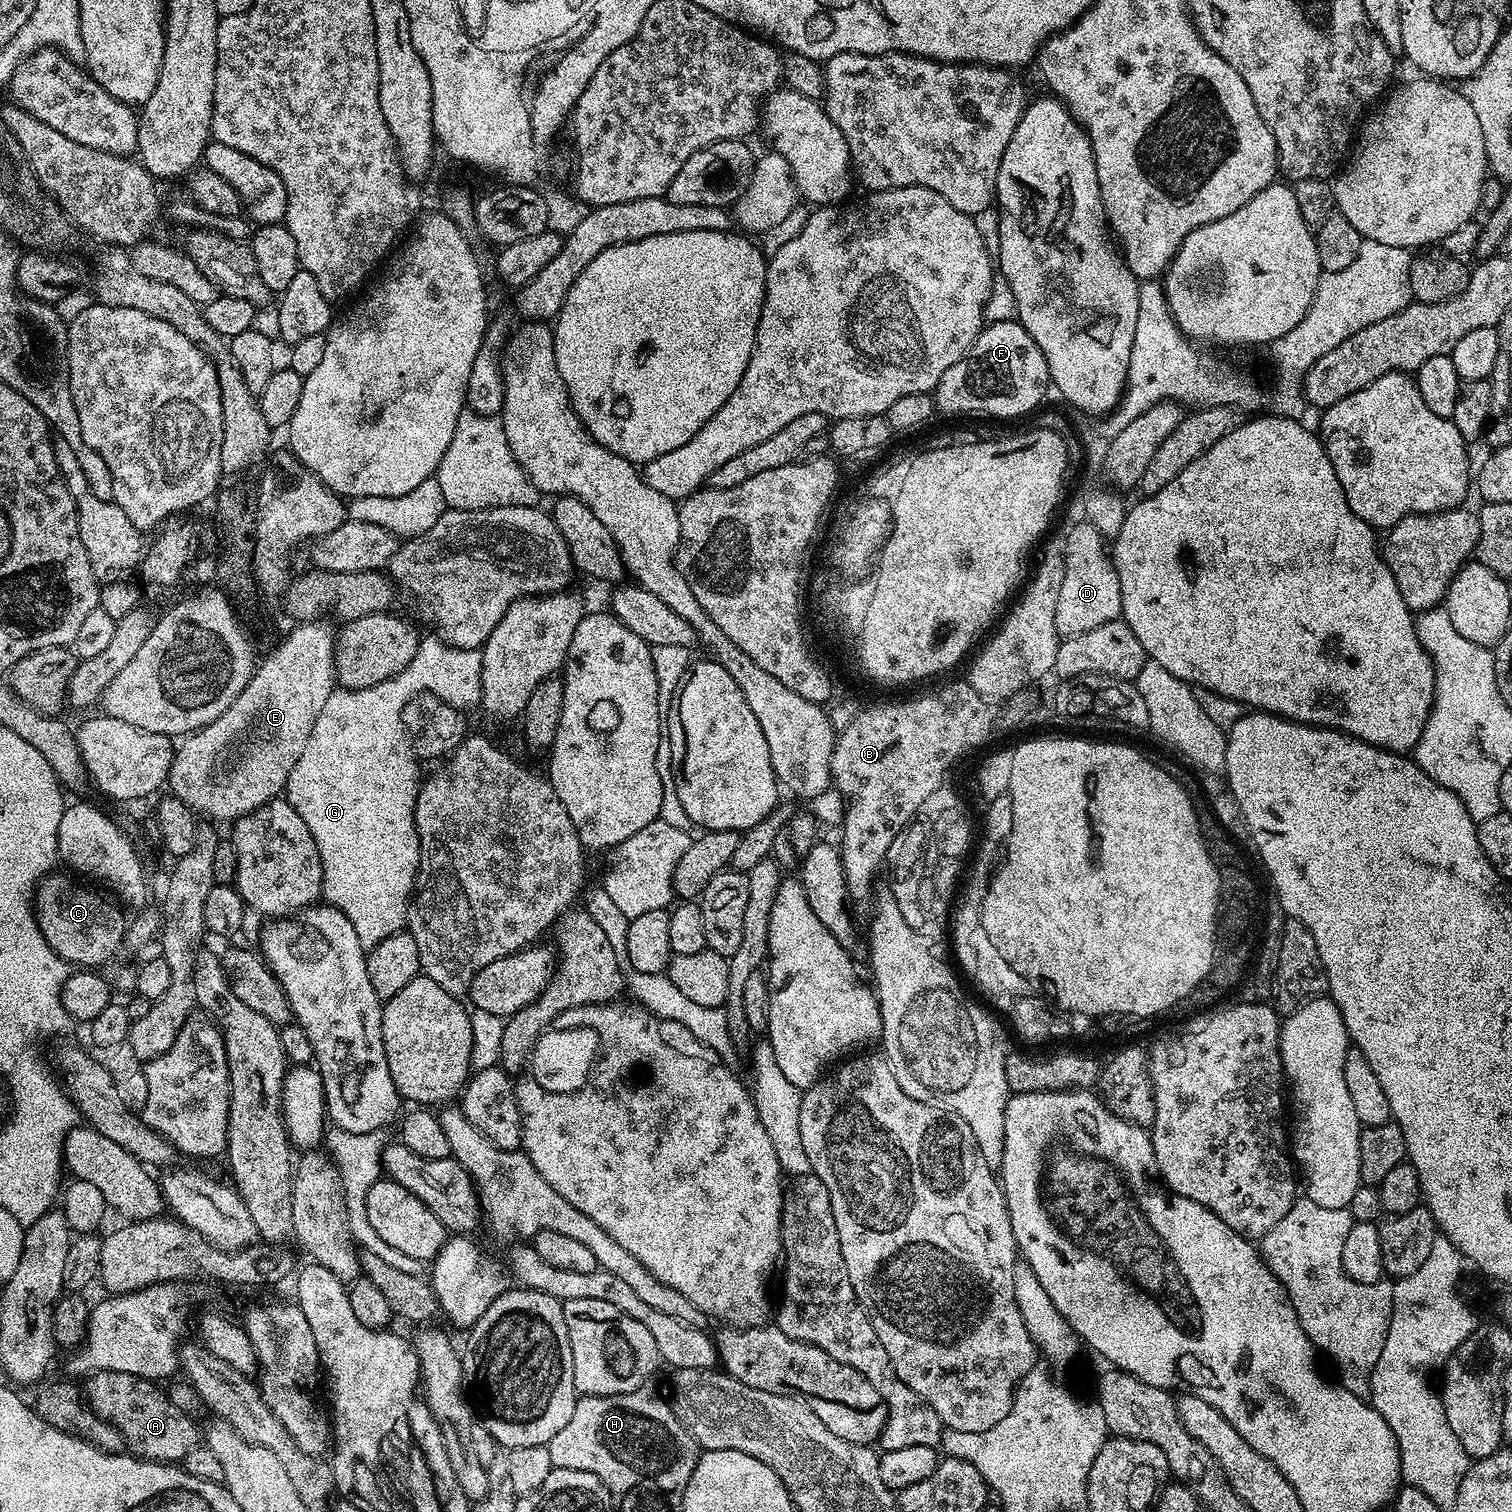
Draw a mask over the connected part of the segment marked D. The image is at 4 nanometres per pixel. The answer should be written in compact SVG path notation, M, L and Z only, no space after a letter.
M1087 522L1076 524L1062 536L1064 541L1064 577L1062 591L1058 594L1058 606L1054 610L1056 635L1077 636L1094 626L1102 626L1122 616L1122 586L1118 582L1116 561L1109 549L1104 549L1106 537Z

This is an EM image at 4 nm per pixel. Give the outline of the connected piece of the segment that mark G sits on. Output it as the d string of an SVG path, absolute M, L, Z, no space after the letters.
M429 634L421 639L410 666L394 674L394 678L386 678L386 682L362 690L337 687L330 698L326 698L326 706L322 706L322 714L318 714L310 738L306 738L302 758L298 758L294 770L290 770L286 799L298 814L302 814L302 822L306 822L310 834L314 834L322 858L323 899L350 918L350 926L354 926L358 942L362 942L366 950L378 946L378 942L390 938L390 934L405 931L408 922L408 901L416 886L420 861L414 806L422 775L418 757L402 726L402 710L410 698L436 686L432 684L448 684L446 699L456 708L468 710L471 704L479 705L482 690L480 652L474 648L452 648L439 636Z

